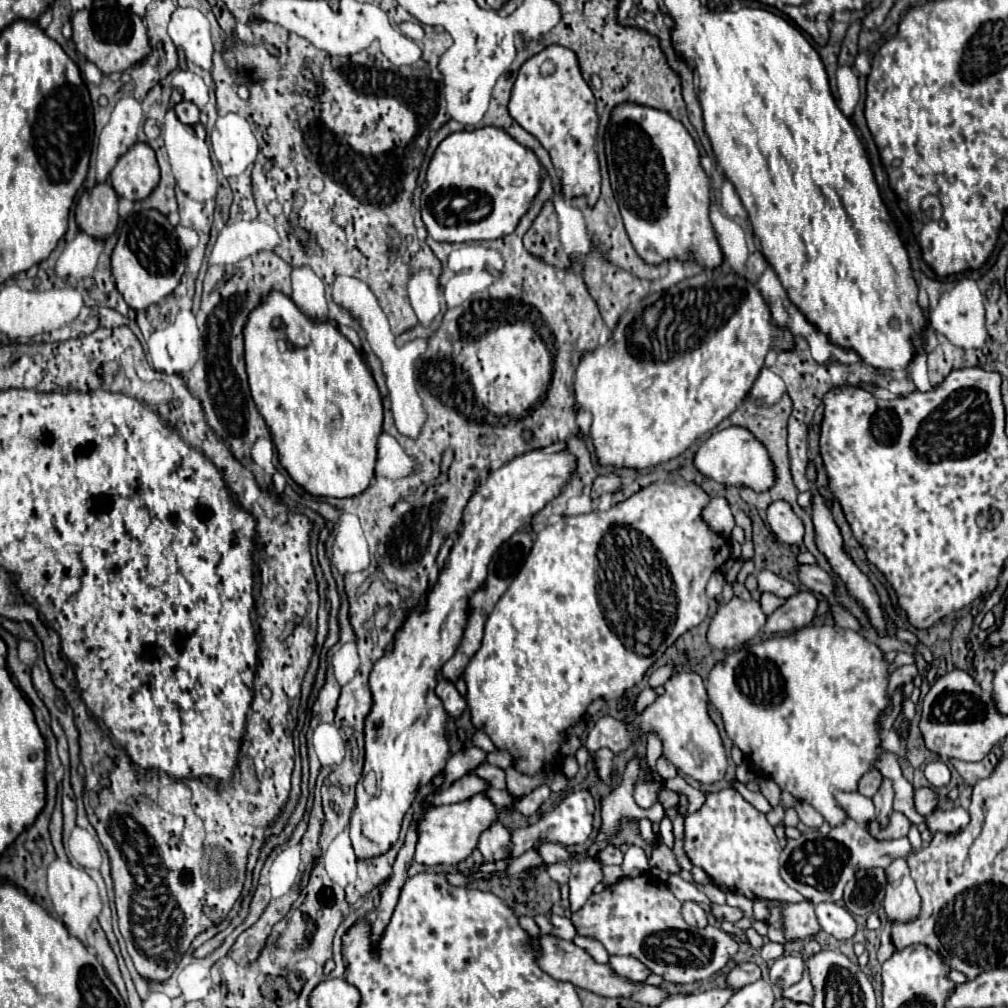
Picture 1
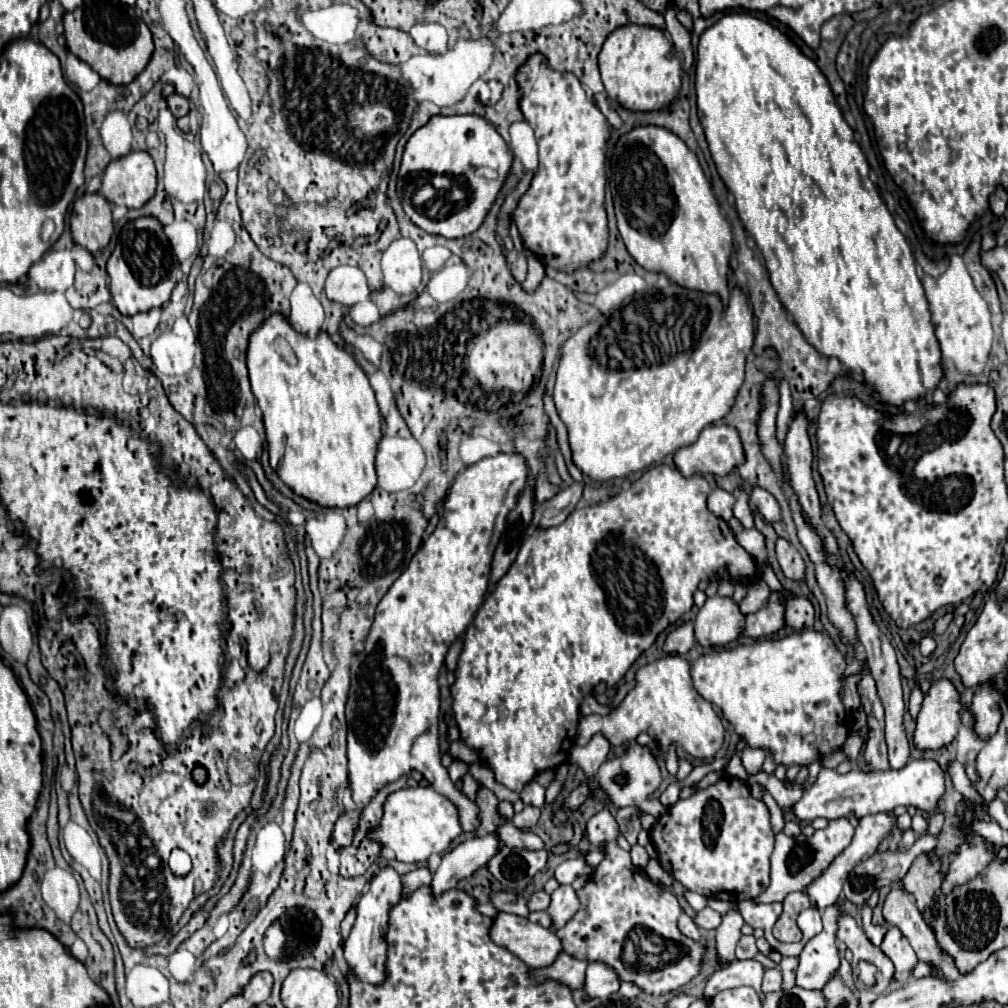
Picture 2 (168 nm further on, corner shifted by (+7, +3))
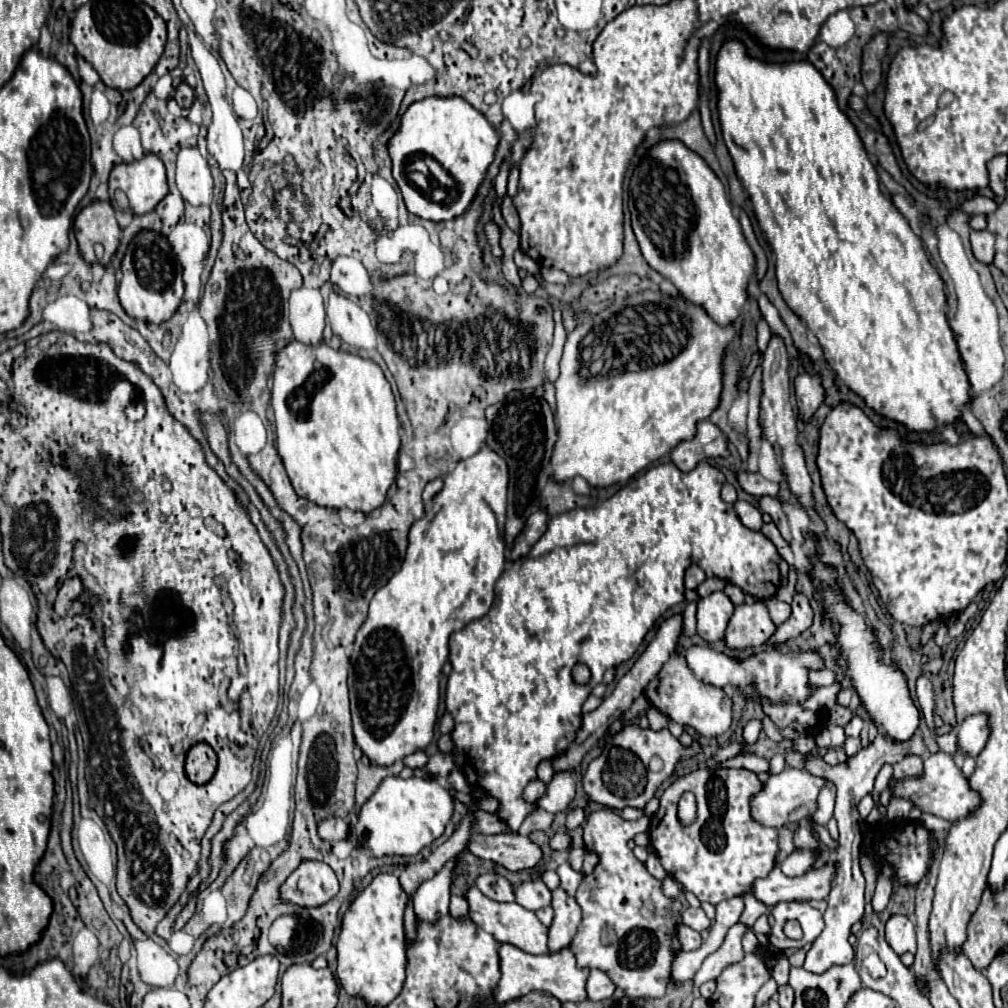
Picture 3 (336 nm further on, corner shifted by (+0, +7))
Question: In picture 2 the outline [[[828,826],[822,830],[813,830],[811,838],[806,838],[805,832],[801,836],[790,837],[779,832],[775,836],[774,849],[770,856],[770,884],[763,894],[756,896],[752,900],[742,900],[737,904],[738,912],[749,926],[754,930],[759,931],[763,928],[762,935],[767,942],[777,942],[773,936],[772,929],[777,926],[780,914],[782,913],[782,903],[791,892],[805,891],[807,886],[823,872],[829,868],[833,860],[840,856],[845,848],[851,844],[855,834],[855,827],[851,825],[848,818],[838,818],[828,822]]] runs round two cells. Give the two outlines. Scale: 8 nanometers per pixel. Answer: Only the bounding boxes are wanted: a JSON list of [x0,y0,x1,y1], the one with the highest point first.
[[754,818,855,903],[737,899,782,942]]

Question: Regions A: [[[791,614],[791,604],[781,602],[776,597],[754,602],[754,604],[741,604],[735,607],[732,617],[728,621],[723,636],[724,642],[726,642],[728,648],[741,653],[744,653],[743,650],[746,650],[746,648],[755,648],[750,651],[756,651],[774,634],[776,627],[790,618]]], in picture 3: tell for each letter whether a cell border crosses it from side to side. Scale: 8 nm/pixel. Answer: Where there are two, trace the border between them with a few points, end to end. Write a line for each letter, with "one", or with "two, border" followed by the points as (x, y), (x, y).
A: two, border (762, 601), (768, 611), (769, 618), (777, 626)

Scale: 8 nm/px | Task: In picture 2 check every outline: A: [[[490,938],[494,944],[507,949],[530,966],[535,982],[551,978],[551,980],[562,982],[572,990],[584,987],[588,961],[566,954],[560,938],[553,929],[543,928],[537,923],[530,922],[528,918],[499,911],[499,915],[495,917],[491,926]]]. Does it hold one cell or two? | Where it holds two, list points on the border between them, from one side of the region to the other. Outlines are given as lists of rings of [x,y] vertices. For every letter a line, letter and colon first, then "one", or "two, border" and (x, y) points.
A: two, border (563, 952), (549, 966), (532, 969)

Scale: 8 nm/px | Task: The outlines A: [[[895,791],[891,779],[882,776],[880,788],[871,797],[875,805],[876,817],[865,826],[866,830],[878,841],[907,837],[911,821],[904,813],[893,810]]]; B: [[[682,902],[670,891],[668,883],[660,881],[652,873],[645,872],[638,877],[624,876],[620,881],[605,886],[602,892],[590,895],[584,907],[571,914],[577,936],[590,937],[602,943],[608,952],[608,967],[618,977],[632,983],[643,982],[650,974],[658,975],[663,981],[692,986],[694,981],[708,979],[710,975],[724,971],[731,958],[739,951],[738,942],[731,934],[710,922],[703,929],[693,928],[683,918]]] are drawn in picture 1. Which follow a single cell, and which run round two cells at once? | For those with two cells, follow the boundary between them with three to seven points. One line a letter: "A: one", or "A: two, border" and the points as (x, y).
A: two, border (893, 810), (888, 816), (885, 825), (875, 820)
B: two, border (609, 956), (617, 954), (637, 958), (650, 973)

